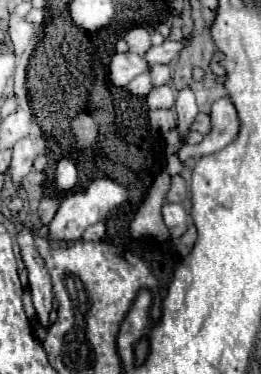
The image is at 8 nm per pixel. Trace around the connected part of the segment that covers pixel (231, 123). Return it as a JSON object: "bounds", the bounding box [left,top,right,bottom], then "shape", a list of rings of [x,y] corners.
{"bounds":[193,97,239,157],"shape":[[[229,97],[217,99],[213,103],[211,109],[211,121],[213,121],[213,129],[209,135],[205,135],[205,139],[199,145],[193,145],[195,157],[203,157],[203,155],[211,155],[219,149],[223,149],[225,145],[233,143],[239,135],[239,117],[237,117],[237,109],[233,105],[233,101],[229,101]]]}

